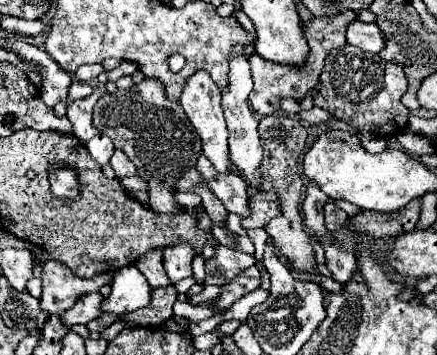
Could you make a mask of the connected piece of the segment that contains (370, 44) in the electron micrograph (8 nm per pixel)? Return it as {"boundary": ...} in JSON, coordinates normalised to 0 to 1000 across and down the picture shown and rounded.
{"boundary":[[[810,59],[796,76],[796,121],[810,132],[824,132],[828,144],[842,149],[870,149],[883,132],[883,115],[874,104],[874,87],[865,82],[860,65],[828,65],[828,59]]]}

